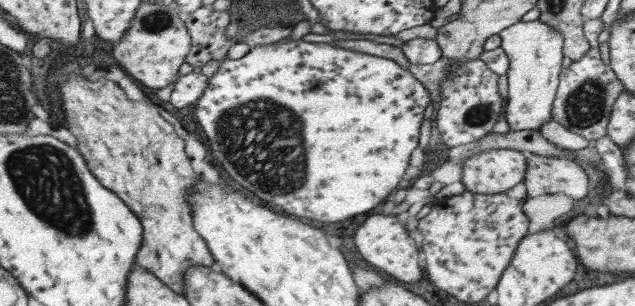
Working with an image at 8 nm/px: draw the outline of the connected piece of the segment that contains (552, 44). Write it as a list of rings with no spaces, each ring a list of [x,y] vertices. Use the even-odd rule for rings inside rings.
[[[520,21],[501,30],[500,48],[505,51],[509,65],[505,77],[507,95],[503,117],[513,131],[536,130],[551,120],[551,102],[556,94],[561,58],[563,34],[548,27],[542,21]]]

